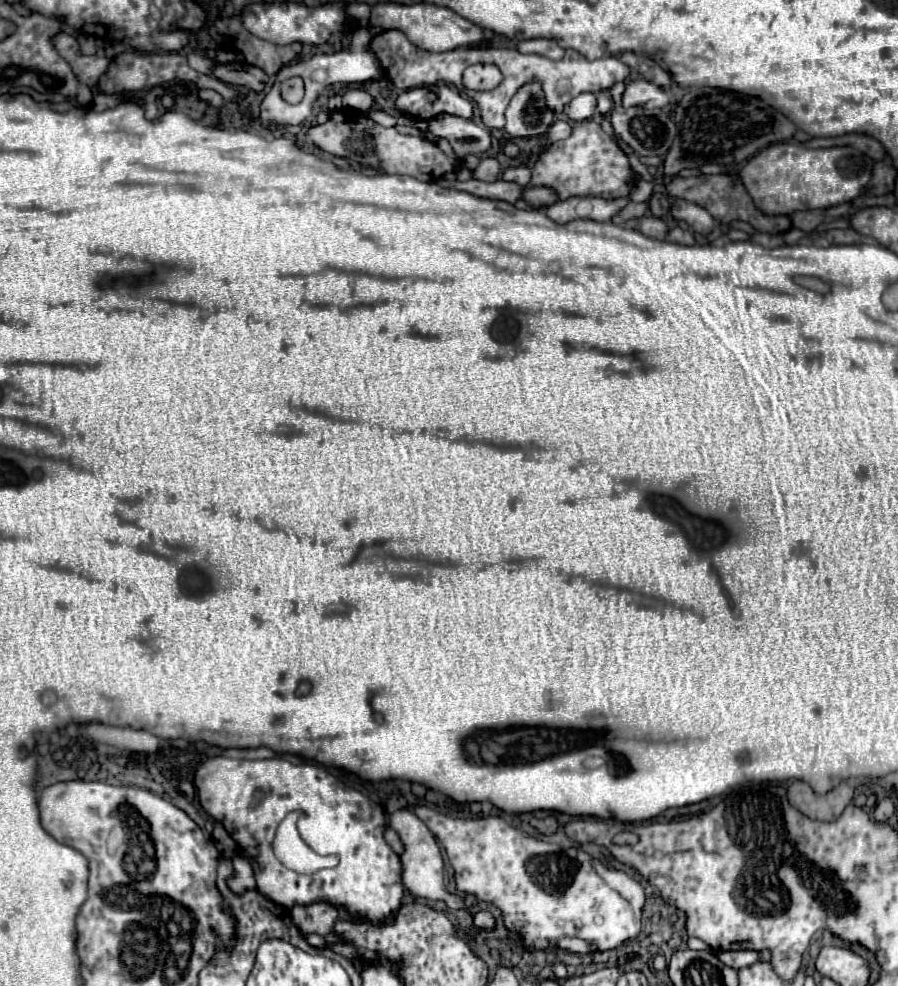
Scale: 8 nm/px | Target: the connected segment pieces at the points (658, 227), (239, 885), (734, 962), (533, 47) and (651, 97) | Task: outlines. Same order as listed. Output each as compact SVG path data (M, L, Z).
M642 217L642 219L638 219L638 231L652 239L664 239L668 233L668 227L658 217Z
M236 855L232 859L232 867L234 867L234 873L228 877L228 887L236 893L236 895L242 895L250 889L256 887L256 881L254 881L254 873L252 873L252 867L250 863L242 857L242 855Z
M718 951L716 955L724 965L730 965L732 969L750 967L758 961L758 951Z
M554 39L522 41L522 43L518 43L518 51L520 53L536 53L536 55L544 55L550 59L562 59L564 57L564 49Z
M634 79L626 83L626 91L622 93L622 105L624 107L644 107L644 109L652 109L652 107L664 107L668 105L668 93L664 89L658 89L656 85L644 81L644 79Z

